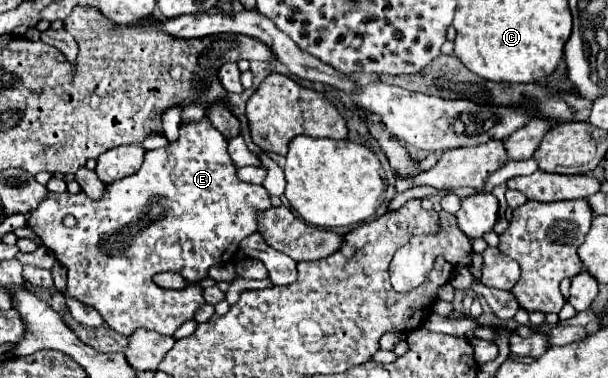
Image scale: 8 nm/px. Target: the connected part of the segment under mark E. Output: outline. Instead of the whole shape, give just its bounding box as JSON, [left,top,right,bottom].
[28,118,270,336]

